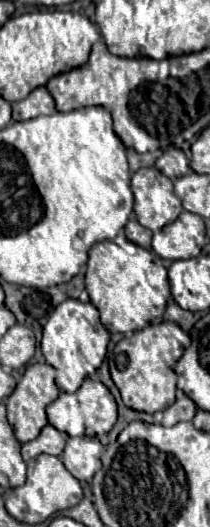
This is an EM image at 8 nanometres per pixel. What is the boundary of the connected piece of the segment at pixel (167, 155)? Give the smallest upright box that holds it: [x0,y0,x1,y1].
[156,148,190,180]

